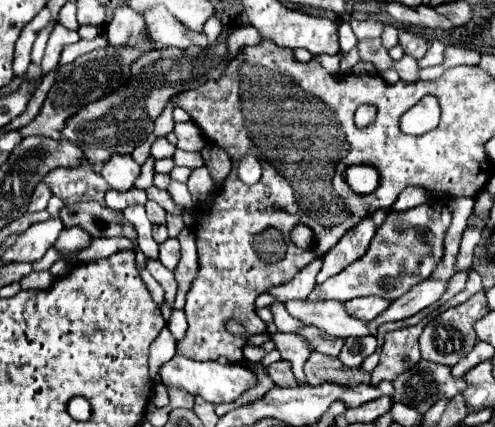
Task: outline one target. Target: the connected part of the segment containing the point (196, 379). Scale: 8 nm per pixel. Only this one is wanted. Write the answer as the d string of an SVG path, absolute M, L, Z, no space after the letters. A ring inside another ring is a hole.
M174 356L170 362L162 364L160 368L160 378L164 386L176 386L186 390L192 396L202 396L204 400L212 402L212 404L220 404L220 402L234 402L236 398L240 398L240 394L248 388L254 386L256 378L254 374L244 368L242 364L218 364L218 362L190 362L188 358L182 356Z

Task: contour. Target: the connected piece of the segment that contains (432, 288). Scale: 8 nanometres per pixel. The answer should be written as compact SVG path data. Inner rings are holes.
M436 278L424 280L424 284L416 284L412 292L406 292L404 296L400 296L400 300L394 300L384 314L380 314L376 320L372 320L372 324L368 324L370 334L374 336L376 328L384 322L406 320L416 312L432 306L446 292L446 288L448 288L448 280L436 280Z

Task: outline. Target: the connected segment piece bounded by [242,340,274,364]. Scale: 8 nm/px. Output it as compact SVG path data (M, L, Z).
M268 340L264 346L244 346L244 358L248 360L248 362L252 362L252 364L258 364L258 362L262 362L262 358L264 358L264 354L268 354L270 350L274 350L274 342L272 340Z

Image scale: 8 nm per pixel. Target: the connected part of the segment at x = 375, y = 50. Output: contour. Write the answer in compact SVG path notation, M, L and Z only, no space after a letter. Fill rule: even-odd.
M380 38L358 42L358 52L360 52L362 62L374 64L378 72L388 70L388 68L392 68L392 64L394 64L394 60L388 56L388 50L382 46Z

